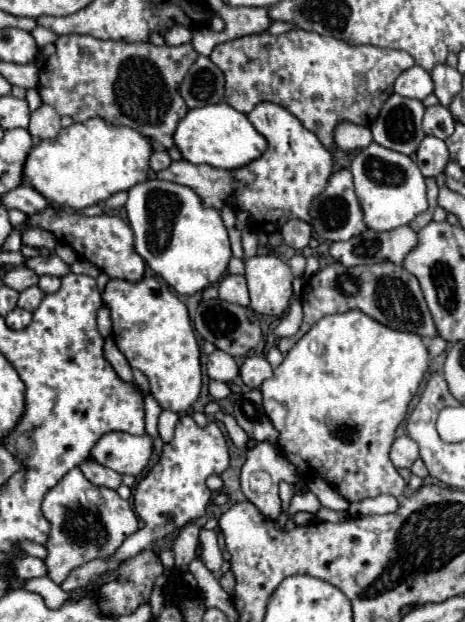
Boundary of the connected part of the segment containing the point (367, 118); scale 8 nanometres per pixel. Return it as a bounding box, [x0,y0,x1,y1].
[210,29,414,151]

